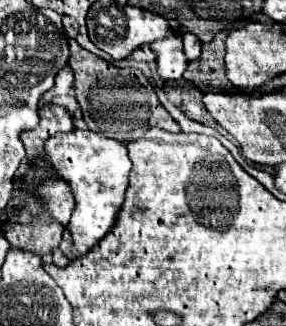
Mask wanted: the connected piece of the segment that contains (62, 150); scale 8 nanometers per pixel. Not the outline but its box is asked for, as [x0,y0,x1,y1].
[45,130,131,260]

